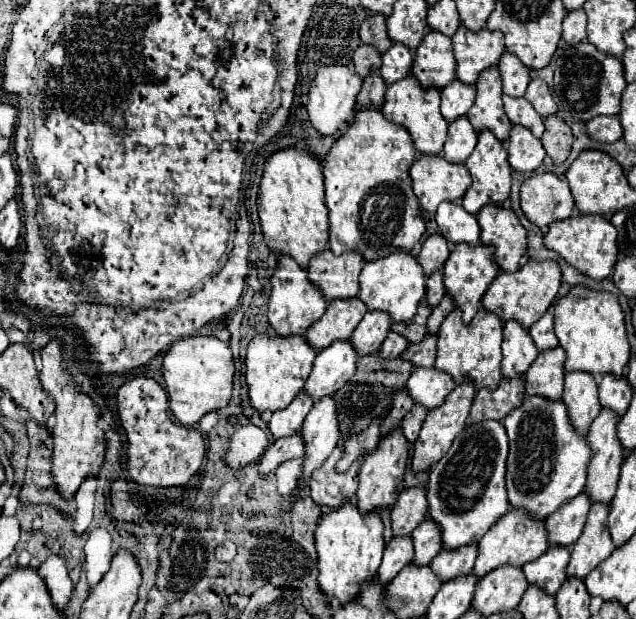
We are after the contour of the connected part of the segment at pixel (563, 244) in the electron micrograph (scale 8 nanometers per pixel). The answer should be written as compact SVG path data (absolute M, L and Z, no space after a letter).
M578 214L578 216L570 216L564 220L552 222L552 226L548 226L548 232L544 236L544 244L548 248L556 250L566 262L570 262L580 272L584 272L596 280L602 280L612 274L612 268L618 258L616 236L618 236L616 228L612 226L612 222L608 218Z

